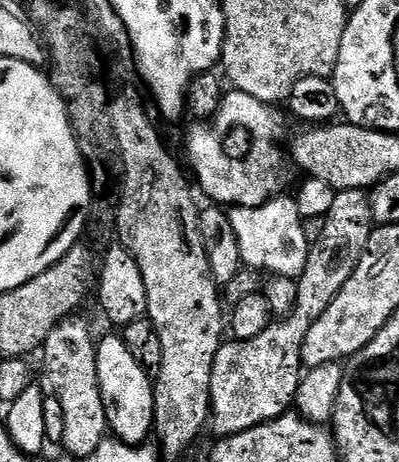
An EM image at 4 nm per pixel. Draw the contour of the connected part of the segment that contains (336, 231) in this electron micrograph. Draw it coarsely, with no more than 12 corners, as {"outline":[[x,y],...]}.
{"outline":[[368,191],[336,193],[292,315],[230,339],[211,370],[211,432],[277,420],[301,343],[359,266]]}

